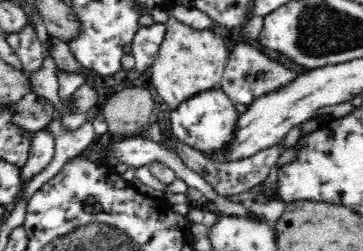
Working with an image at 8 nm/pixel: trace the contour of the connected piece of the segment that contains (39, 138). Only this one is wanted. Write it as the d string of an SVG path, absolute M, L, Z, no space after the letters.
M46 127L33 133L31 151L27 163L20 168L21 187L29 182L35 175L39 175L54 157L55 138Z

